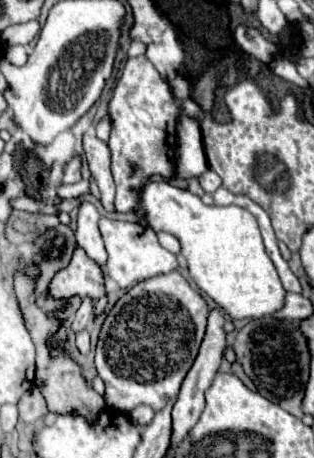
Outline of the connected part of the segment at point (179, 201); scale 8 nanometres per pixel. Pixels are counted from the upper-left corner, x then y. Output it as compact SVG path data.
M169 181L147 183L137 207L145 211L145 223L151 229L177 237L181 253L189 263L191 279L231 319L261 319L285 305L285 289L265 251L259 225L247 209L237 205L205 205L197 195L173 187Z

